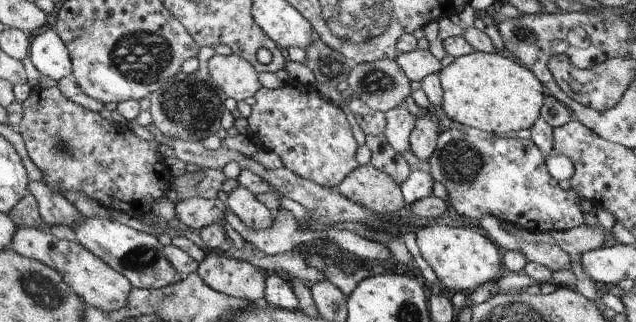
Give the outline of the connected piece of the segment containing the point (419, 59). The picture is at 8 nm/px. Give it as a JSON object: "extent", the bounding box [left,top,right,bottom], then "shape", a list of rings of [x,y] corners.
{"extent":[396,49,442,82],"shape":[[[415,49],[414,51],[403,53],[396,58],[399,68],[410,80],[421,82],[427,75],[439,74],[442,69],[440,60],[428,50]]]}

